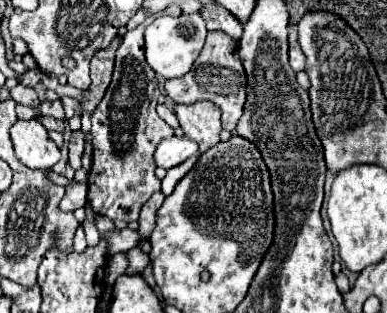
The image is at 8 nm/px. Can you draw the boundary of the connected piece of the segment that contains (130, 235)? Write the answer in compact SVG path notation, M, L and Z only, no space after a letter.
M116 229L116 231L112 231L112 237L108 239L110 249L112 249L108 255L114 255L118 251L130 251L130 249L138 247L140 241L142 241L142 237L138 237L136 231L132 231L132 229Z

